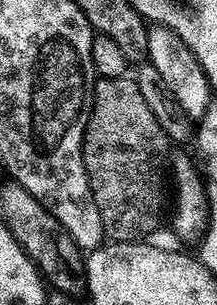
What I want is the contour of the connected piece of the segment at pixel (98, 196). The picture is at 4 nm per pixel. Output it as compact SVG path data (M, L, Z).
M123 76L121 78L101 78L92 86L92 105L89 107L86 116L86 131L82 137L82 163L86 169L88 176L88 184L92 196L96 200L96 208L100 208L100 220L106 229L105 237L116 242L141 242L149 239L150 234L154 234L162 226L162 217L168 214L168 199L172 194L172 182L168 175L172 170L172 139L166 133L161 124L158 122L157 116L152 112L152 108L148 108L148 100L144 100L144 95L140 93L140 88L135 84L133 77Z

